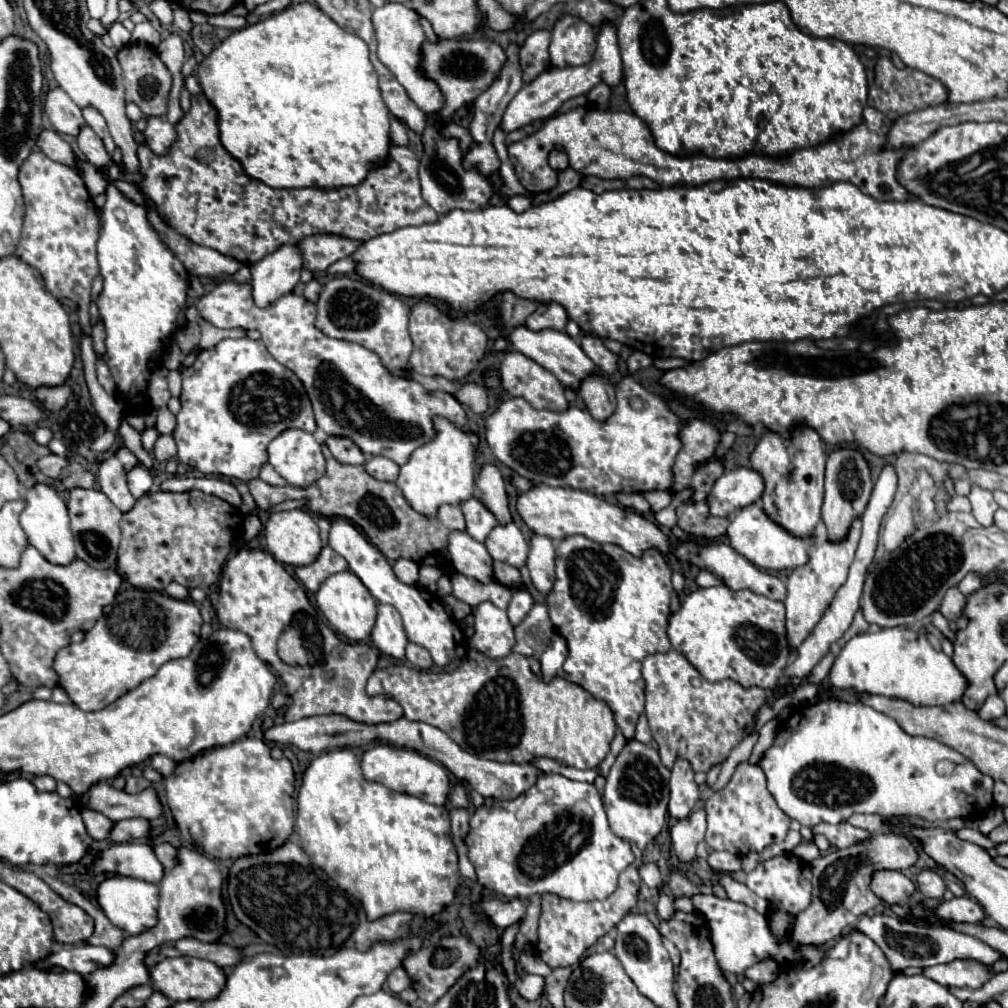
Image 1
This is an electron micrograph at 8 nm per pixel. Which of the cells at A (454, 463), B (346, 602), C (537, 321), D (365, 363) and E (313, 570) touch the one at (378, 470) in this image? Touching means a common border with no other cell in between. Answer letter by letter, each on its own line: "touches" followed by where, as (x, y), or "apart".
A: touches (398, 473)
B: apart
C: apart
D: touches (385, 457)
E: apart

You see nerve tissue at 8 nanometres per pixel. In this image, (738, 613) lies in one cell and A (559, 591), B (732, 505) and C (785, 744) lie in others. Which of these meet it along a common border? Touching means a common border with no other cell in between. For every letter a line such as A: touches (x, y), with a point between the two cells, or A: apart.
A: touches (667, 632)
B: apart
C: apart

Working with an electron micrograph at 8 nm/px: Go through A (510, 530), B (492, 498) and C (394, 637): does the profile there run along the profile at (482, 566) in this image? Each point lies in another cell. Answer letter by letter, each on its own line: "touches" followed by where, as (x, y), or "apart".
A: touches (488, 551)
B: apart
C: apart

